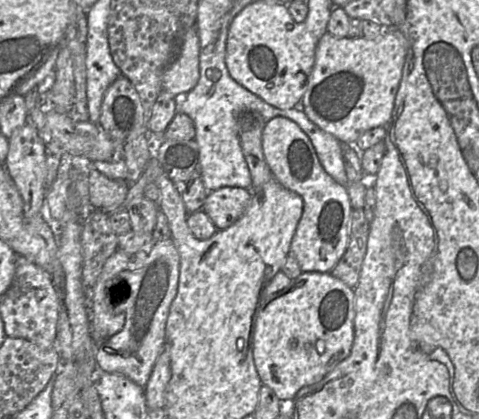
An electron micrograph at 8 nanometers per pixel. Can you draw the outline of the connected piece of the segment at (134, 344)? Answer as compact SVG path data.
M172 239L153 243L142 268L122 271L107 281L105 304L113 314L125 313L123 329L99 348L96 361L109 373L126 376L145 388L152 369L166 343L166 322L177 294L180 257Z

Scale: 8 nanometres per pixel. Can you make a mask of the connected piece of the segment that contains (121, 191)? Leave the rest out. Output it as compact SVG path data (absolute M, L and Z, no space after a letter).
M89 164L89 192L90 202L99 210L113 213L122 208L126 199L129 184L124 179L111 179Z

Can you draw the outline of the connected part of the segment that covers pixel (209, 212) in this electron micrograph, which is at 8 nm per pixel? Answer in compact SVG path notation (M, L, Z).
M222 187L208 191L202 211L209 217L217 230L233 225L245 212L252 198L249 189Z

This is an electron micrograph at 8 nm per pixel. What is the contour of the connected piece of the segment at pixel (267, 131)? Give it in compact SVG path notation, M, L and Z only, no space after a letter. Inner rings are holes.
M275 116L266 122L262 132L264 158L273 178L284 188L295 192L303 200L303 211L290 245L290 254L297 260L302 272L330 273L344 255L350 230L351 203L347 186L337 183L323 169L309 137L291 119Z

